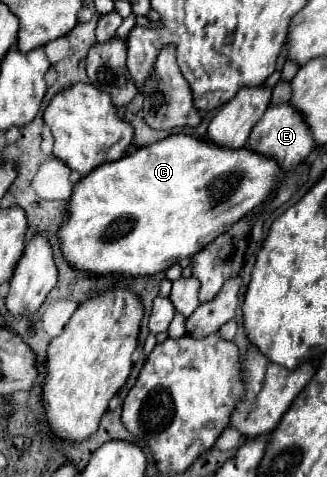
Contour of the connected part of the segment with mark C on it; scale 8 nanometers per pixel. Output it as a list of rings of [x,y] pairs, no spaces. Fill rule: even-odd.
[[[170,135],[136,149],[132,155],[100,165],[80,179],[68,203],[68,219],[58,231],[60,251],[70,267],[94,277],[128,275],[148,277],[166,271],[184,257],[196,255],[220,233],[226,233],[238,217],[264,203],[276,189],[280,169],[274,159],[258,157],[250,149],[224,149],[192,135]]]

